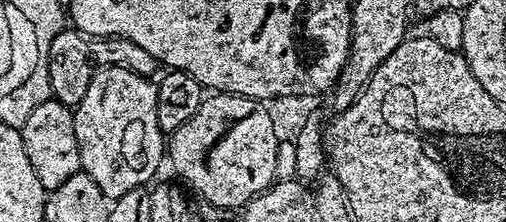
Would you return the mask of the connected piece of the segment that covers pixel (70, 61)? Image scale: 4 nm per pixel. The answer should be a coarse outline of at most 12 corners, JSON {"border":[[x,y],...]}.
{"border":[[61,30],[47,50],[54,101],[78,106],[96,68],[152,77],[159,63],[127,38]]}

